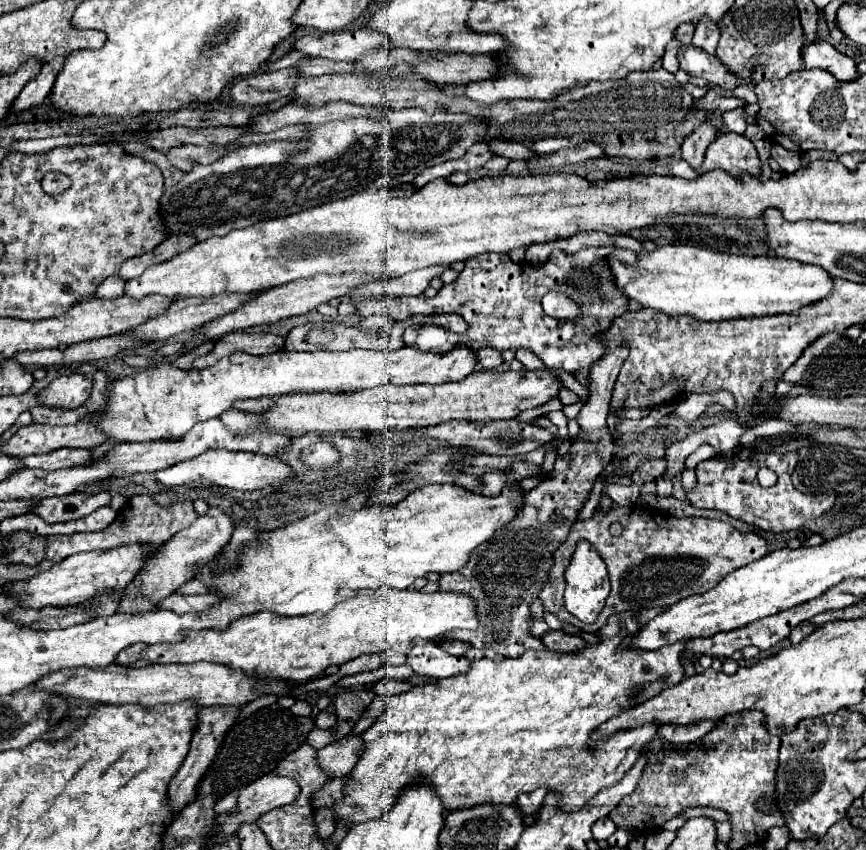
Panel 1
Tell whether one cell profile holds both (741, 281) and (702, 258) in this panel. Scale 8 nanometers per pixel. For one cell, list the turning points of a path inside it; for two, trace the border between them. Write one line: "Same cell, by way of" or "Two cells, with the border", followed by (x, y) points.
Same cell, by way of (726, 293)

